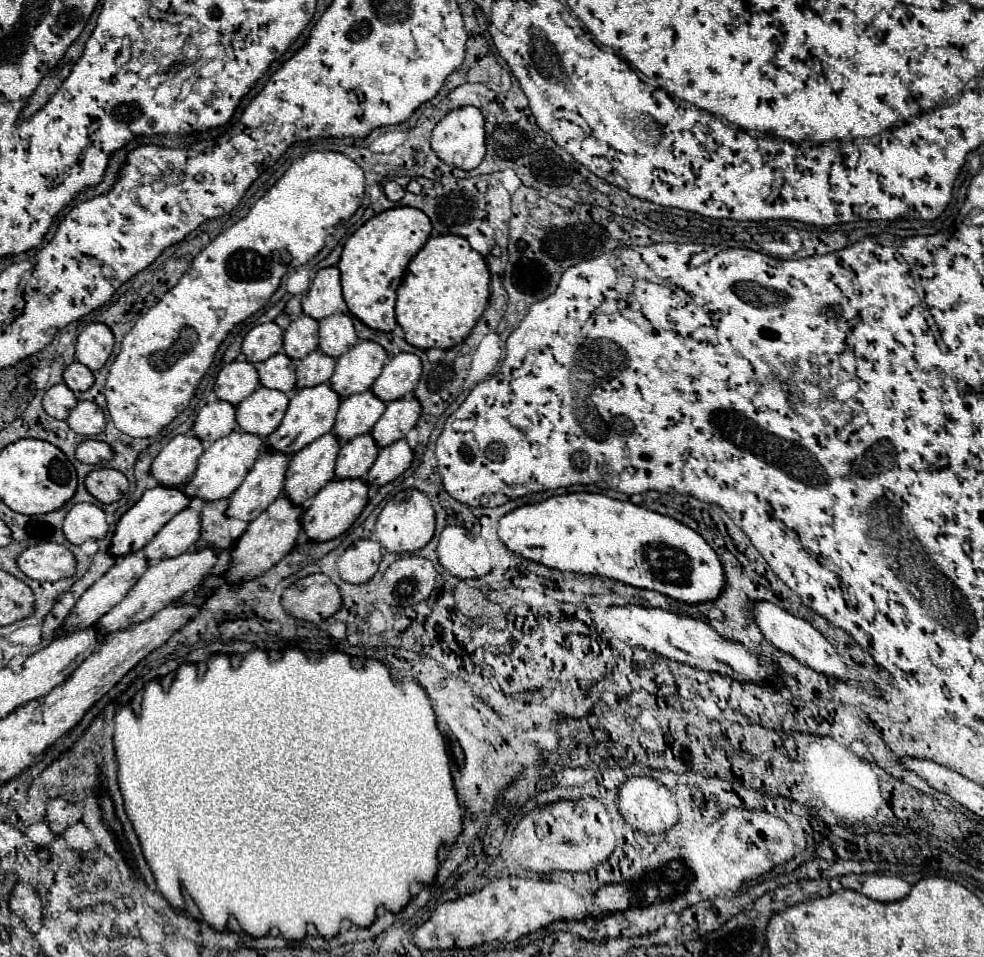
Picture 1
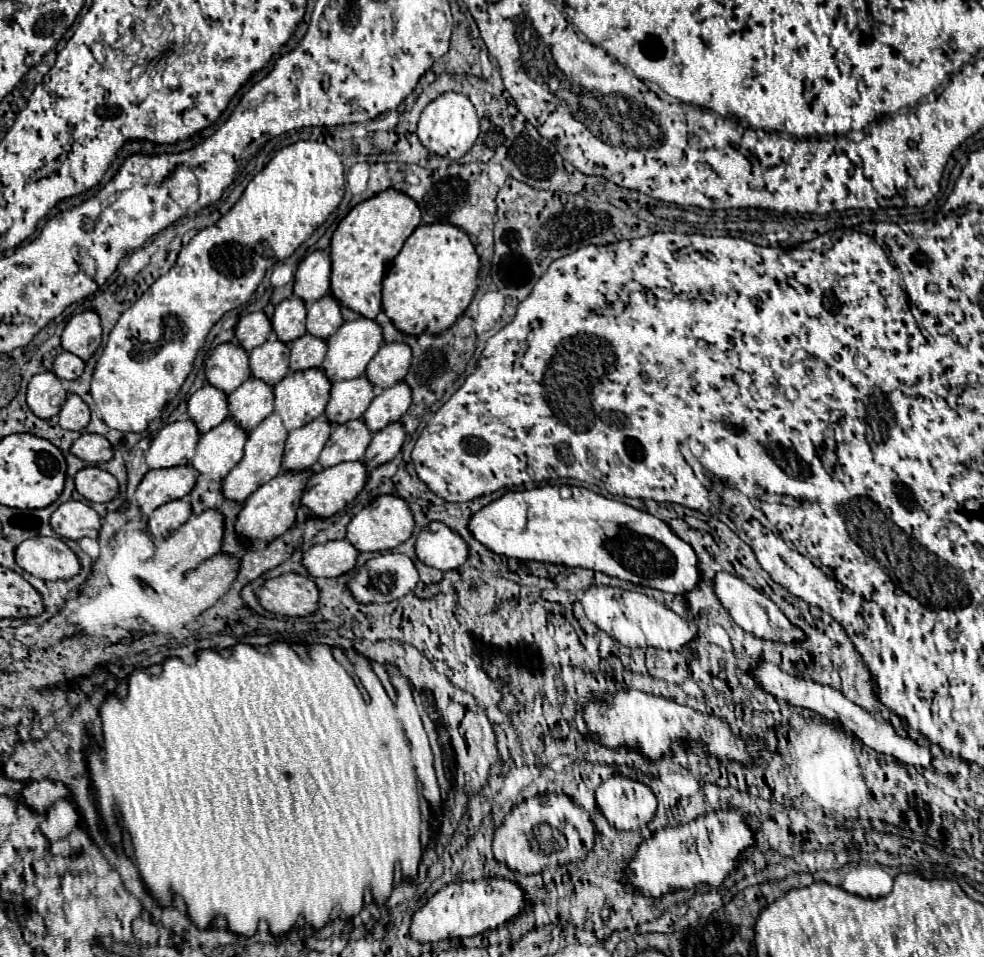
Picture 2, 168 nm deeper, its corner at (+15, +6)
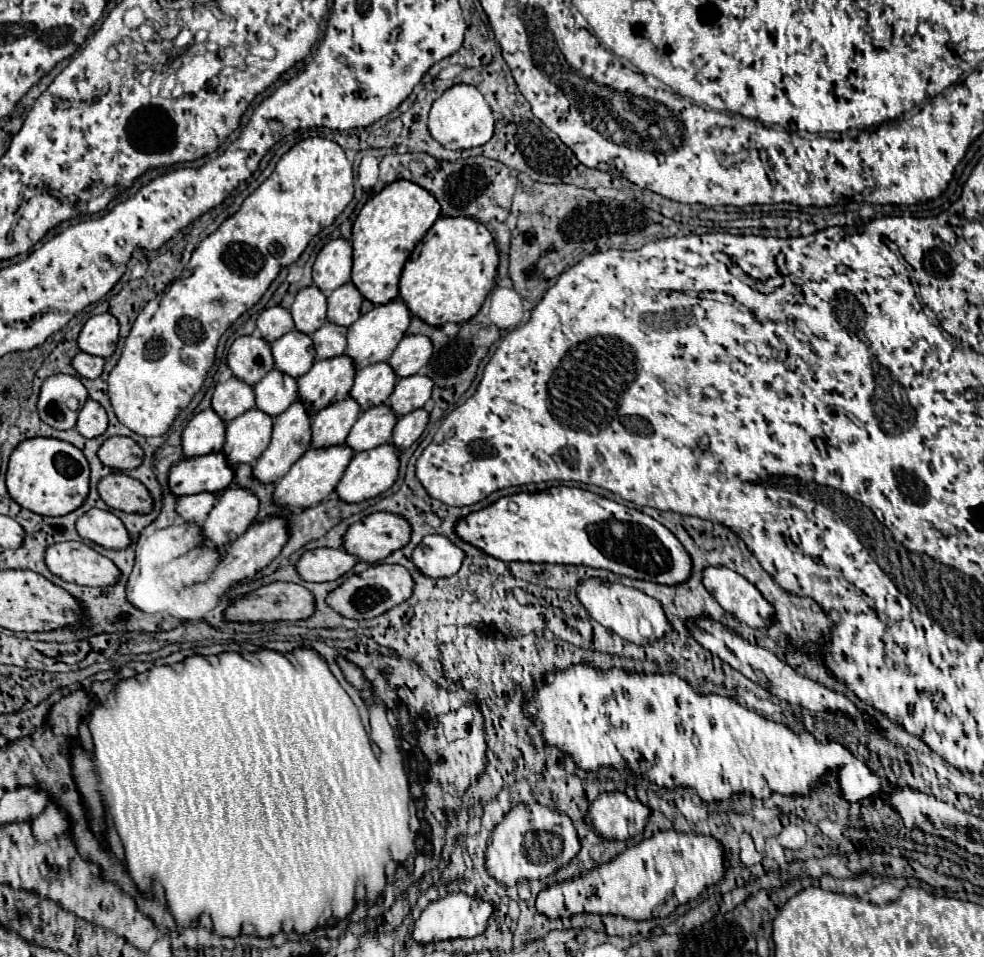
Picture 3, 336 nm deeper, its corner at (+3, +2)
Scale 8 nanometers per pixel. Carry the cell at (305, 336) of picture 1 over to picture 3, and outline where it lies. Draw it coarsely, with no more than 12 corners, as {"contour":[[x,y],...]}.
{"contour":[[310,285],[296,295],[290,313],[300,333],[326,323],[326,295]]}

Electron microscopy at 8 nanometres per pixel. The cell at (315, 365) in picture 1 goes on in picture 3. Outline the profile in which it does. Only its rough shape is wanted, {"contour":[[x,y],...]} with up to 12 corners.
{"contour":[[324,323],[312,333],[316,361],[344,355],[346,327]]}

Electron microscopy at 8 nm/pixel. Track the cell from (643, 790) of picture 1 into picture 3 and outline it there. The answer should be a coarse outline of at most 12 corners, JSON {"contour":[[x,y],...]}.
{"contour":[[602,793],[588,823],[606,839],[642,835],[652,809],[626,793]]}

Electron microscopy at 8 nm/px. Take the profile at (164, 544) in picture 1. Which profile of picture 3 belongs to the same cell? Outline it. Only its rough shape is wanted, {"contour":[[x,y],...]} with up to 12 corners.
{"contour":[[212,493],[180,497],[176,513],[184,523],[202,525],[216,497]]}

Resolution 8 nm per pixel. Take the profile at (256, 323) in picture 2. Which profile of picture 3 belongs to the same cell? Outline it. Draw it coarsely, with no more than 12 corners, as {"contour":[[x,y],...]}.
{"contour":[[284,307],[262,311],[256,321],[262,339],[272,343],[294,329]]}

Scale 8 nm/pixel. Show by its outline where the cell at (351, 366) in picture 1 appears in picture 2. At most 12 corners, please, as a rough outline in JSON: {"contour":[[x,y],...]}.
{"contour":[[374,319],[346,321],[328,337],[330,381],[366,373],[384,343]]}

